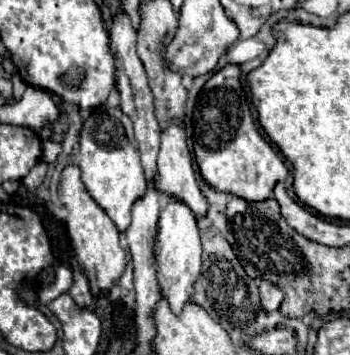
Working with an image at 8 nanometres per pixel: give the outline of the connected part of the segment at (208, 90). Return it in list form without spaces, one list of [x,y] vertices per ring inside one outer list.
[[[225,65],[203,85],[193,109],[193,151],[201,177],[211,189],[233,193],[245,201],[269,199],[275,183],[285,181],[289,173],[277,151],[257,131],[247,95],[243,103],[237,65]]]

